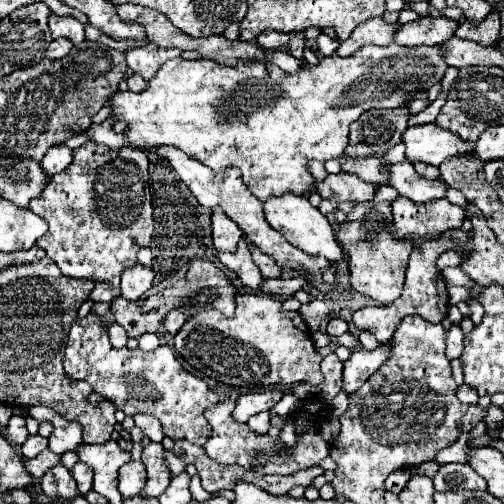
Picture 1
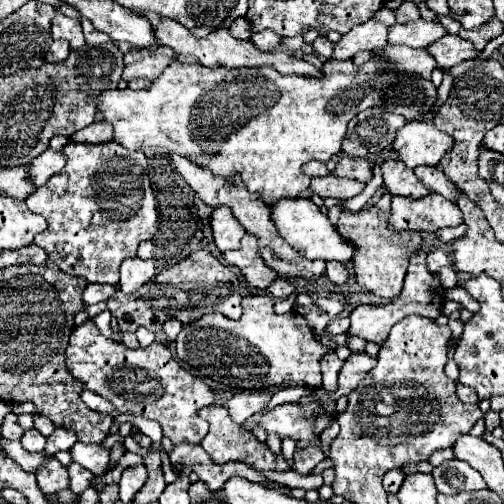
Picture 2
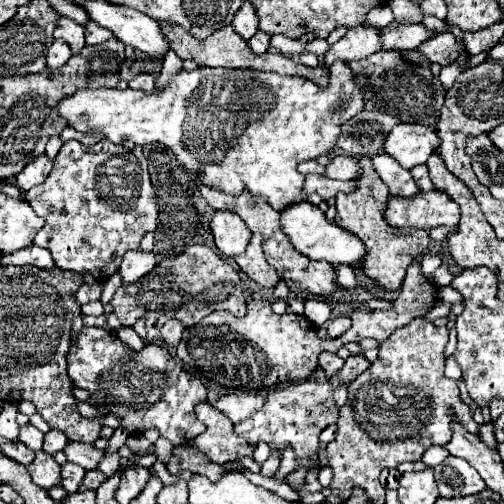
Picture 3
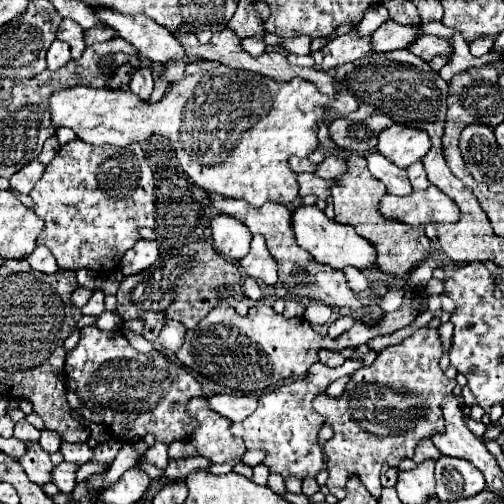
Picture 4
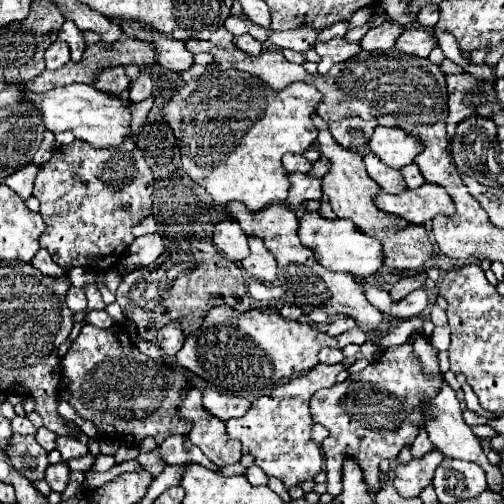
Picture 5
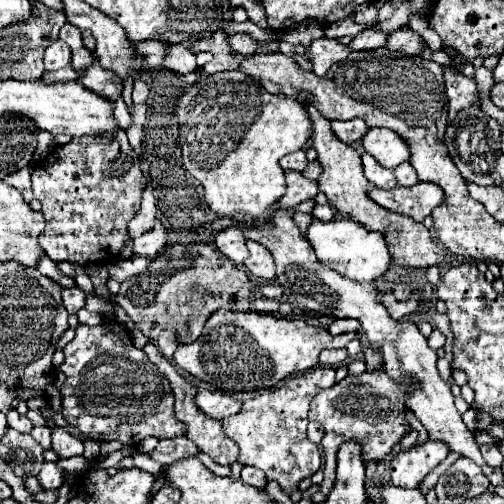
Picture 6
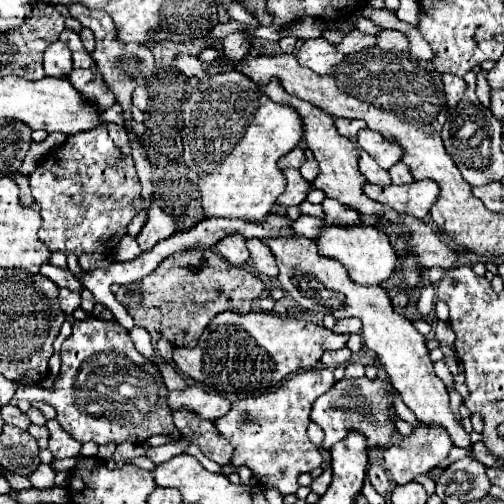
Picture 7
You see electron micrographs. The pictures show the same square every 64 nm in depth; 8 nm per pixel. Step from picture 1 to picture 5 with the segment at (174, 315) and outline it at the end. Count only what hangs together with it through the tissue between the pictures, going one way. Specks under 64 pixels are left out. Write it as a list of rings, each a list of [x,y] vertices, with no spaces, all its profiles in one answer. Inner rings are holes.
[[[166,324],[158,336],[156,336],[156,346],[162,348],[162,352],[172,358],[184,344],[184,334],[182,334],[182,328],[178,324]]]

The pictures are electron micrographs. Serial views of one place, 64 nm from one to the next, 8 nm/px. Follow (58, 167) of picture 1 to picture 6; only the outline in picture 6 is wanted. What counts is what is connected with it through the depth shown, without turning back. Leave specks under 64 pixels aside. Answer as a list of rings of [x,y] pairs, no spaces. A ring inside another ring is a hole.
[[[22,168],[20,172],[14,172],[14,174],[10,174],[10,176],[6,176],[4,178],[4,182],[6,184],[12,184],[16,190],[20,190],[22,192],[22,196],[24,196],[24,202],[32,202],[32,188],[30,188],[30,168]]]

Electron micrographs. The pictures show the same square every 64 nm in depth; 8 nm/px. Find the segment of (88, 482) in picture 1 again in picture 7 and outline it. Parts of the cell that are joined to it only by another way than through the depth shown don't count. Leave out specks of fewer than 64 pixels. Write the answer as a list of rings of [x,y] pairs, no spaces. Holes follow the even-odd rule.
[[[40,464],[34,472],[28,474],[28,480],[32,482],[34,488],[52,488],[54,476],[56,476],[56,472],[48,464]]]

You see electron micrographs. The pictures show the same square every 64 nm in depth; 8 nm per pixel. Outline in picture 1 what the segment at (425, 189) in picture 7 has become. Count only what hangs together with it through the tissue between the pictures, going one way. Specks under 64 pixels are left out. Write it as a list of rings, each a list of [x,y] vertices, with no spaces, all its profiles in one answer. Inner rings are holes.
[[[396,198],[392,202],[392,234],[396,238],[420,236],[430,238],[452,228],[460,228],[464,222],[464,210],[450,204],[446,198],[438,198],[426,204],[416,204],[408,198]]]

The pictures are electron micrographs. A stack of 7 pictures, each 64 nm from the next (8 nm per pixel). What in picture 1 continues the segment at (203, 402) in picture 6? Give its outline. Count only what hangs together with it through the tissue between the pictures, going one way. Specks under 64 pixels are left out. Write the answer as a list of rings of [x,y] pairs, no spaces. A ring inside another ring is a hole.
[[[278,390],[246,393],[236,400],[232,416],[236,422],[248,422],[250,416],[272,408],[280,398],[282,398],[282,392]]]

